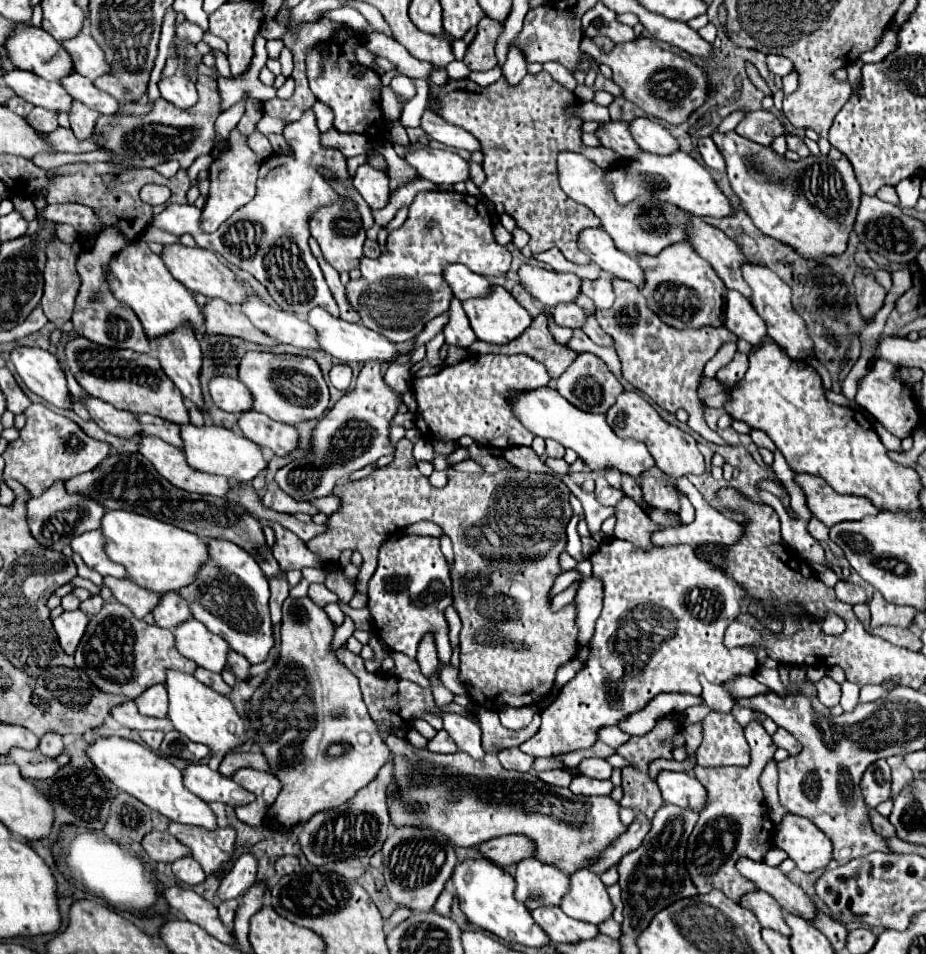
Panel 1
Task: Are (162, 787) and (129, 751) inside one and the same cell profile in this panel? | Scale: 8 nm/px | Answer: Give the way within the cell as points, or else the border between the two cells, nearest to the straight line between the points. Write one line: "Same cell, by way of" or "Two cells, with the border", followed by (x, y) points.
Same cell, by way of (144, 772)

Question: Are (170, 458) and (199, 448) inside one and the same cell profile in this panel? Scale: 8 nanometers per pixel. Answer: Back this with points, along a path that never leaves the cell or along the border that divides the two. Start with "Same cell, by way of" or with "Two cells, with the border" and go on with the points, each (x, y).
Two cells, with the border (183, 450), (187, 463), (193, 469), (211, 474), (212, 476), (225, 476), (234, 483)

